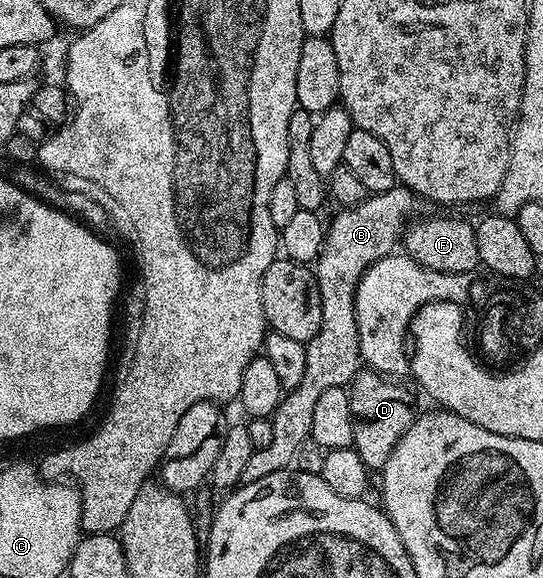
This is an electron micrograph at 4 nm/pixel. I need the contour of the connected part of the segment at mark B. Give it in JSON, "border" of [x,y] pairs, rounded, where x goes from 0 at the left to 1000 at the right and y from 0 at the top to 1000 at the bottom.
{"border":[[[729,320],[713,330],[676,336],[674,343],[652,355],[632,356],[610,386],[600,393],[600,413],[593,419],[593,434],[576,464],[580,479],[586,481],[589,500],[589,576],[575,583],[564,595],[564,616],[567,625],[560,637],[560,656],[545,673],[525,678],[523,689],[505,709],[501,720],[501,763],[492,773],[477,773],[457,791],[457,799],[446,820],[446,836],[479,832],[479,825],[494,825],[499,818],[529,813],[540,803],[552,770],[571,758],[575,749],[575,720],[582,709],[582,699],[589,685],[604,673],[637,670],[652,657],[654,649],[669,633],[667,612],[663,611],[663,583],[656,569],[656,500],[663,479],[670,479],[674,467],[692,452],[700,452],[709,441],[727,439],[731,424],[742,412],[751,388],[772,370],[772,339],[753,330],[748,324]]]}

